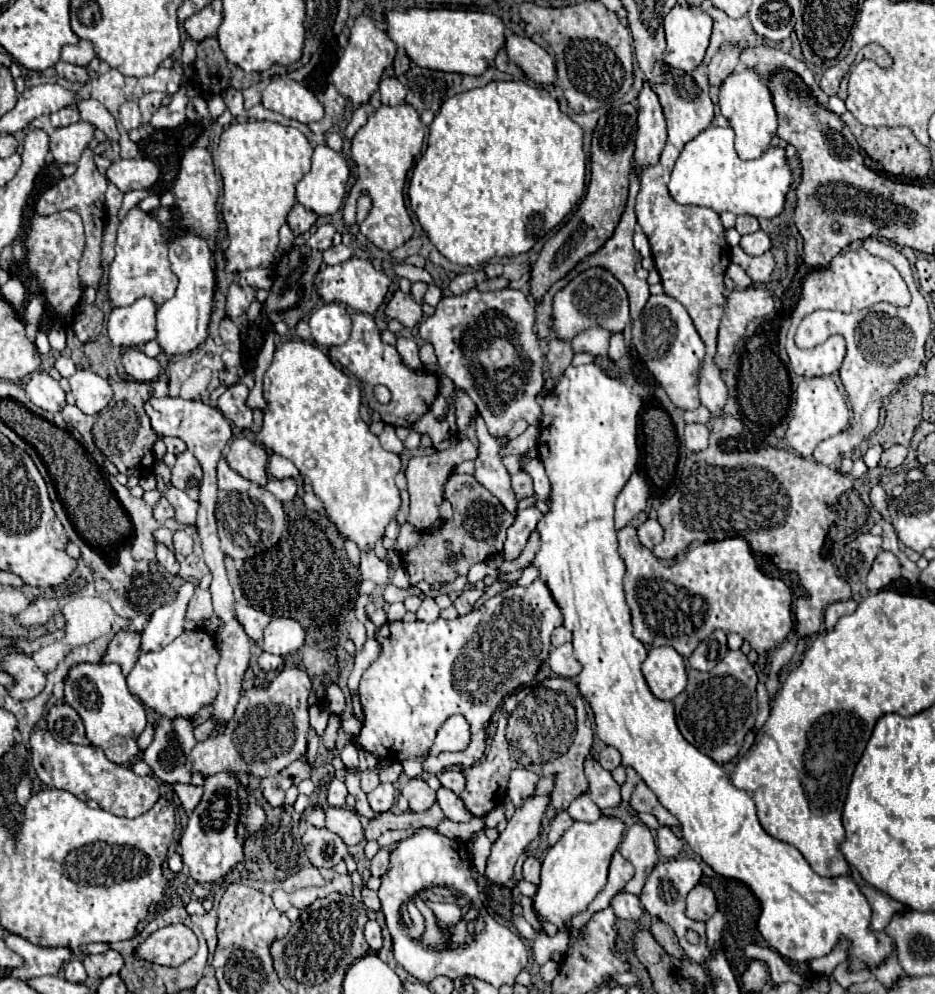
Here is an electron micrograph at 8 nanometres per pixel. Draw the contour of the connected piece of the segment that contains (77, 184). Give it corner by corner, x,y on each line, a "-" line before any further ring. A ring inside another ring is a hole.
86,148
82,152
80,162
78,162
78,170
70,178
64,178
56,186
48,188
36,202
36,210
44,216
64,212
64,210
72,210
72,212
80,214
80,218
84,222
84,232
86,232
86,248
84,248
84,256
80,262
80,280
84,286
94,286
94,288
100,286
102,274
104,274
104,268
102,268
102,232
104,232
104,218
106,218
106,214
104,214
106,186
108,186
108,180
94,166
92,148

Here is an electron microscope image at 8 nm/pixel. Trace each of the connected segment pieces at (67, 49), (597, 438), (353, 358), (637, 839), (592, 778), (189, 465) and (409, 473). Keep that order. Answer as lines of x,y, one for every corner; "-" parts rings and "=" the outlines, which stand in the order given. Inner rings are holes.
80,40
74,46
64,46
60,54
60,60
76,64
76,66
86,66
90,64
92,58
94,58
94,50
92,50
92,42
88,40
=
584,364
584,366
568,366
566,372
562,374
560,382
556,384
556,388
544,398
542,402
542,412
544,412
544,418
542,418
542,428
540,428
540,436
538,436
538,454
540,454
540,460
546,468
546,474
550,478
550,486
552,486
552,498
550,498
550,512
538,522
538,532
540,532
540,552
536,554
536,558
532,560
532,564
540,570
540,578
548,584
550,592
552,592
552,598
556,600
556,604
560,606
562,610
562,616
564,616
564,626
574,634
574,654
578,658
578,662
582,664
582,672
578,674
576,682
578,682
578,690
580,694
588,700
588,704
592,706
592,712
594,712
594,718
596,718
596,734
598,738
608,744
608,746
614,746
618,748
618,752
622,754
622,766
630,766
638,772
638,776
646,782
646,786
656,794
656,798
660,800
660,804
678,818
680,822
680,828
682,828
682,838
686,840
686,844
694,850
694,854
698,854
716,874
724,876
724,878
732,878
732,880
738,880
738,882
744,882
744,886
748,886
748,890
752,890
754,898
760,902
760,918
758,918
758,932
762,934
762,938
768,942
770,948
774,948
782,958
786,960
792,960
792,962
804,962
804,960
814,960
814,958
822,958
822,956
828,956
838,944
842,938
848,940
848,946
846,946
846,956
850,960
850,972
860,972
864,968
878,968
880,964
886,962
888,956
894,956
896,954
896,946
892,942
892,938
888,938
888,934
884,930
880,932
874,932
870,928
870,916
872,916
872,908
868,904
868,898
862,894
860,890
860,884
852,878
852,876
836,876
836,878
824,878
824,876
818,876
810,864
806,862
806,858
790,844
786,842
780,842
776,838
772,838
770,834
764,832
764,828
760,826
758,822
758,816
756,816
756,806
752,802
752,798
744,792
744,790
738,790
736,786
732,786
726,770
716,764
712,758
708,758
706,754
702,754
698,748
694,748
690,742
686,742
686,738
680,734
678,726
676,724
674,706
672,702
662,702
658,698
652,696
650,688
646,686
646,680
640,672
640,666
644,662
644,658
648,656
644,644
640,640
636,640
632,636
632,622
630,622
630,612
628,612
628,606
626,606
626,600
624,600
624,590
622,590
622,578
624,578
624,572
626,572
626,566
622,562
622,558
618,556
618,542
616,542
616,530
614,530
614,500
616,496
620,494
620,490
624,488
624,484
628,482
628,478
632,476
634,468
636,468
636,462
638,462
638,444
636,444
636,430
638,430
638,412
642,408
642,400
632,392
632,386
626,384
624,380
618,380
618,378
610,378
598,364
=
358,312
358,314
352,316
350,340
342,346
332,346
330,348
330,358
340,362
356,378
360,378
370,408
380,412
384,424
412,426
422,414
426,414
430,410
434,398
438,396
438,378
434,374
428,374
428,372
424,374
424,370
420,370
420,372
408,370
400,362
400,356
398,356
396,348
390,346
390,344
384,344
380,340
380,330
378,330
378,326
376,326
376,322
370,314
360,314
-
380,384
386,386
392,394
392,400
386,406
378,404
376,398
374,398
374,386
380,386
=
638,822
626,830
624,840
620,844
620,854
636,868
636,876
626,884
624,890
630,894
640,894
648,874
658,862
656,842
646,824
=
588,758
584,764
584,772
590,782
588,796
596,802
596,806
600,806
600,810
620,804
620,786
614,782
608,770
604,770
596,760
=
188,450
178,454
176,464
172,468
172,484
184,490
192,500
198,500
200,482
202,482
202,468
196,456
=
468,438
458,440
452,448
442,450
442,452
434,452
434,454
418,454
412,456
408,466
406,466
406,480
408,480
408,492
410,492
410,514
408,514
408,522
412,526
416,526
418,530
430,530
432,524
440,518
438,516
438,506
444,500
444,482
448,478
448,474
462,464
464,460
476,460
478,448
476,444
472,444

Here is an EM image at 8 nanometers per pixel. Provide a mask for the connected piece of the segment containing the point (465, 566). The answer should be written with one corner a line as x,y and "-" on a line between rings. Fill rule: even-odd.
452,472
446,482
446,500
452,504
454,516
444,522
440,530
422,532
418,544
402,556
410,586
416,586
418,582
454,582
460,574
468,574
474,564
502,554
506,530
512,526
514,516
504,510
494,494
488,494
474,476

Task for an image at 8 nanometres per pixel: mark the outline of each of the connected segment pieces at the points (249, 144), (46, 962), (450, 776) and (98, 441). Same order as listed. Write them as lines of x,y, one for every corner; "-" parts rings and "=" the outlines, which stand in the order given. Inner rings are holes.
232,122
220,136
218,168
224,182
224,202
222,202
222,218
226,224
230,246
224,252
226,272
236,274
252,268
272,268
276,266
278,252
278,230
286,224
288,210
296,204
296,184
304,174
308,174
312,164
312,146
306,136
296,128
284,128
276,122
=
10,934
6,940
8,948
18,952
24,960
24,968
14,968
14,978
30,978
30,976
46,976
46,974
58,974
58,970
72,958
72,952
68,948
42,948
30,944
26,938
=
450,768
450,770
440,772
440,774
438,774
438,780
442,782
444,788
450,788
450,790
456,792
456,794
460,794
460,792
464,790
464,786
466,786
466,776
464,776
464,772
458,770
458,768
=
122,380
114,384
114,398
112,402
96,416
92,436
98,450
126,476
148,476
152,472
154,464
154,452
152,444
156,442
156,432
150,426
150,418
144,412
144,402
152,396
166,396
168,384
166,380
152,380
152,382
134,382
134,380
-
150,434
150,440
148,440
-
150,452
150,460
148,460

